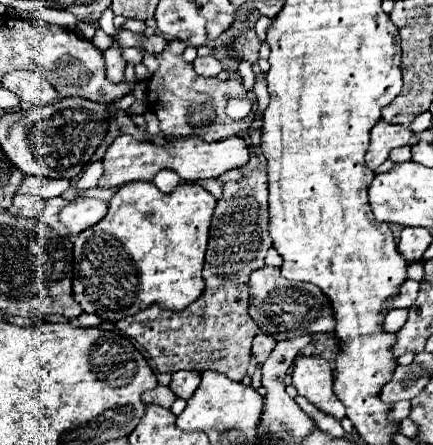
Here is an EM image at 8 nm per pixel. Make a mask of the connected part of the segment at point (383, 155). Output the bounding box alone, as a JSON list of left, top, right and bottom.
[365,121,411,169]

